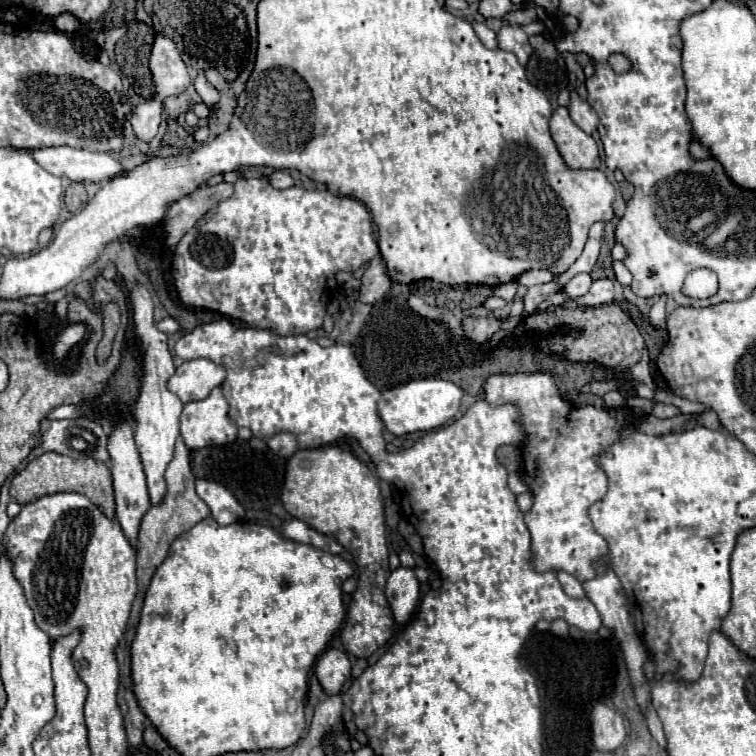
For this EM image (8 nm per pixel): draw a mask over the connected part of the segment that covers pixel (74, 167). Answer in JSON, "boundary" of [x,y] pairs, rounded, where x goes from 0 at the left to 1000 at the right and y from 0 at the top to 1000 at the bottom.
{"boundary":[[[67,194],[67,197],[28,197],[41,205],[54,221],[91,239],[134,239],[139,234],[163,231],[165,221],[142,202],[120,202],[115,197]]]}

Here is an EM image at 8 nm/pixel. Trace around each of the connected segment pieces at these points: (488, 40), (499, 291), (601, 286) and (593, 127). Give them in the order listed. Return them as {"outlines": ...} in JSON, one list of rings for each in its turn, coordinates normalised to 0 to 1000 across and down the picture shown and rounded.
{"outlines":[[[[626,30],[626,38],[628,38],[631,49],[636,52],[636,57],[639,57],[644,65],[657,65],[657,62],[660,62],[660,60],[657,60],[657,46],[655,46],[647,36],[642,36],[639,30]]],[[[673,372],[673,374],[663,374],[663,377],[655,377],[649,380],[649,388],[655,393],[663,393],[668,398],[679,398],[681,388],[684,388],[684,372]]],[[[790,369],[782,377],[782,385],[766,396],[761,396],[766,403],[798,403],[798,401],[808,401],[811,398],[811,372],[808,369]]],[[[755,123],[755,139],[753,139],[753,149],[755,157],[761,160],[763,168],[769,168],[774,176],[787,176],[792,168],[792,155],[790,149],[782,144],[782,139],[771,131],[766,131],[763,123]]]]}

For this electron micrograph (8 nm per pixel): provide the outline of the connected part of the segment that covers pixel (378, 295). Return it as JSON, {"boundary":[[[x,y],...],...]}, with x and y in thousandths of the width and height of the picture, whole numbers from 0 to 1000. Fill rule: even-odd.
{"boundary":[[[499,335],[499,337],[491,343],[491,348],[488,348],[488,353],[485,353],[485,358],[483,358],[480,369],[478,369],[475,396],[478,396],[480,401],[504,398],[504,396],[509,393],[509,388],[515,385],[515,380],[517,380],[517,374],[515,374],[512,353],[509,353],[504,337]]]}

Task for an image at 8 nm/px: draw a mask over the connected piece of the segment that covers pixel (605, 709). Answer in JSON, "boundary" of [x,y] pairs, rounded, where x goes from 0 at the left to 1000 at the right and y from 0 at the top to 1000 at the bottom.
{"boundary":[[[790,927],[782,940],[782,967],[784,985],[792,993],[813,993],[827,980],[827,959],[819,940],[811,940],[806,933]]]}

